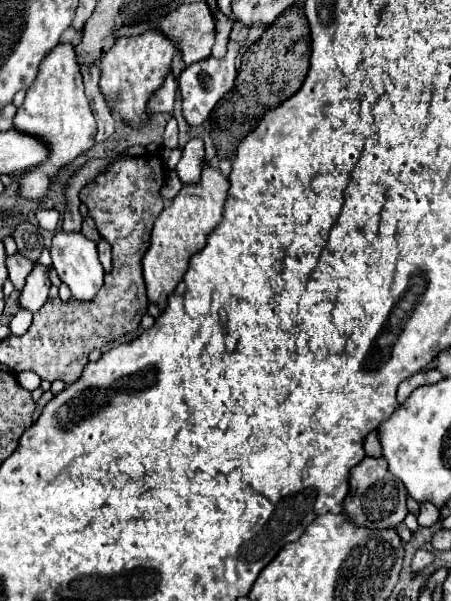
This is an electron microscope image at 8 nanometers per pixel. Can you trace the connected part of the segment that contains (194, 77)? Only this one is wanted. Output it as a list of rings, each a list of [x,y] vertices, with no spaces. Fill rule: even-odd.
[[[228,39],[228,51],[222,59],[204,59],[198,61],[190,67],[186,67],[180,75],[180,91],[182,91],[182,107],[184,107],[184,117],[190,125],[202,125],[210,111],[214,109],[214,105],[234,87],[234,79],[236,79],[236,67],[234,67],[234,59],[240,53],[242,43],[236,43],[232,39]]]

